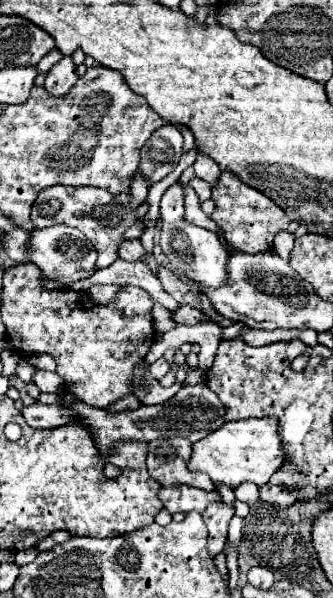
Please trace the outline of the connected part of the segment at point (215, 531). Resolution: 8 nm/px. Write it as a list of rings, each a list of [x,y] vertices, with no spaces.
[[[211,504],[203,512],[203,520],[209,530],[207,550],[209,550],[211,558],[215,558],[219,552],[223,552],[225,542],[227,542],[227,524],[233,518],[233,514],[235,514],[235,510],[227,504]]]

